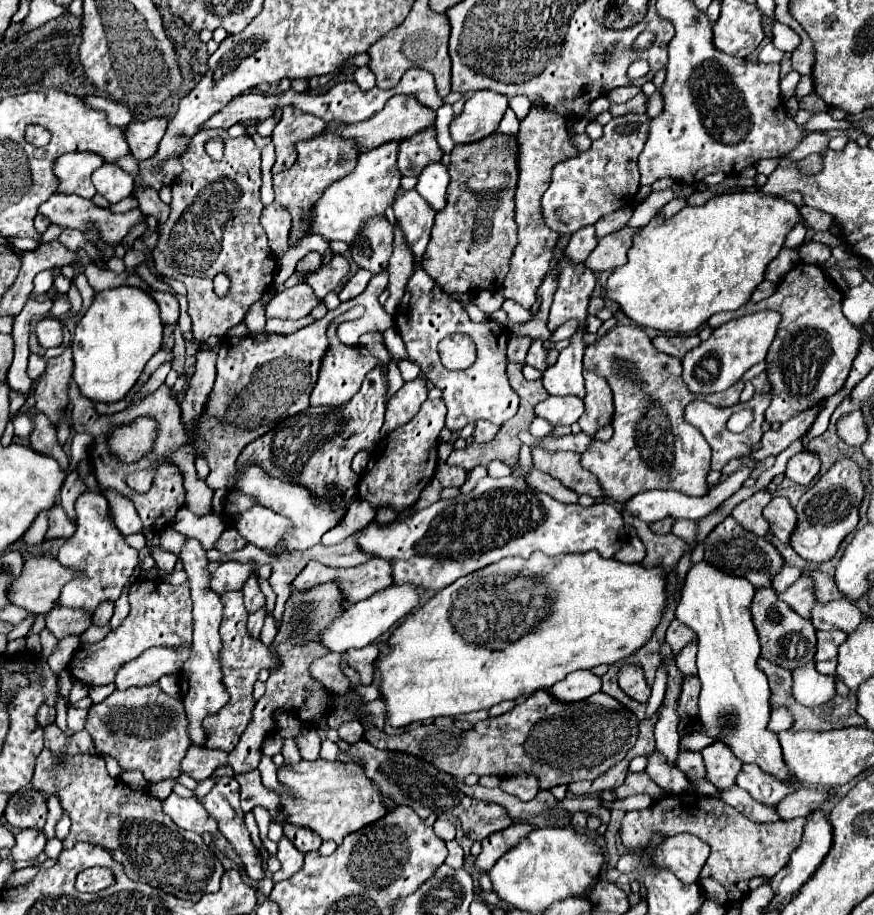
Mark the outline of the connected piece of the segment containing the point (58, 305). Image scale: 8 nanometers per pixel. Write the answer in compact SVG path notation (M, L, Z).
M55 294L53 298L51 298L51 310L49 310L49 316L53 316L53 318L61 318L61 316L65 316L67 312L69 312L69 308L71 308L71 302L67 300L67 296L63 296L63 294Z

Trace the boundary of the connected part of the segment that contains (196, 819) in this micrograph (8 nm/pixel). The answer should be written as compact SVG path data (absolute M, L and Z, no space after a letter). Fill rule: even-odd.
M169 794L163 800L163 812L167 816L171 816L171 820L177 826L181 826L183 830L191 830L197 834L203 834L203 832L217 834L217 830L219 830L215 818L211 818L205 812L205 808L201 806L201 802L195 796L181 798L177 794Z

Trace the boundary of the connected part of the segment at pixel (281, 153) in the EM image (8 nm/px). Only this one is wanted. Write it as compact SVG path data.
M285 106L281 112L281 122L273 130L273 144L277 150L277 160L271 168L273 174L287 170L295 164L295 146L293 142L313 138L325 130L325 122L313 114L305 114L301 110L293 110L293 106Z

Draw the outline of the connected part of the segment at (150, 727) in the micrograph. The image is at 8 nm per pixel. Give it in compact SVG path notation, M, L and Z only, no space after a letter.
M153 682L147 686L127 688L125 692L113 692L101 704L91 706L85 730L93 736L93 742L95 742L95 748L99 750L99 754L113 756L121 768L141 770L145 774L147 782L153 784L153 782L161 782L167 778L179 778L181 776L181 760L185 758L189 746L193 744L189 738L187 726L189 726L189 718L185 714L183 702L179 698L167 696L159 688L159 682Z

